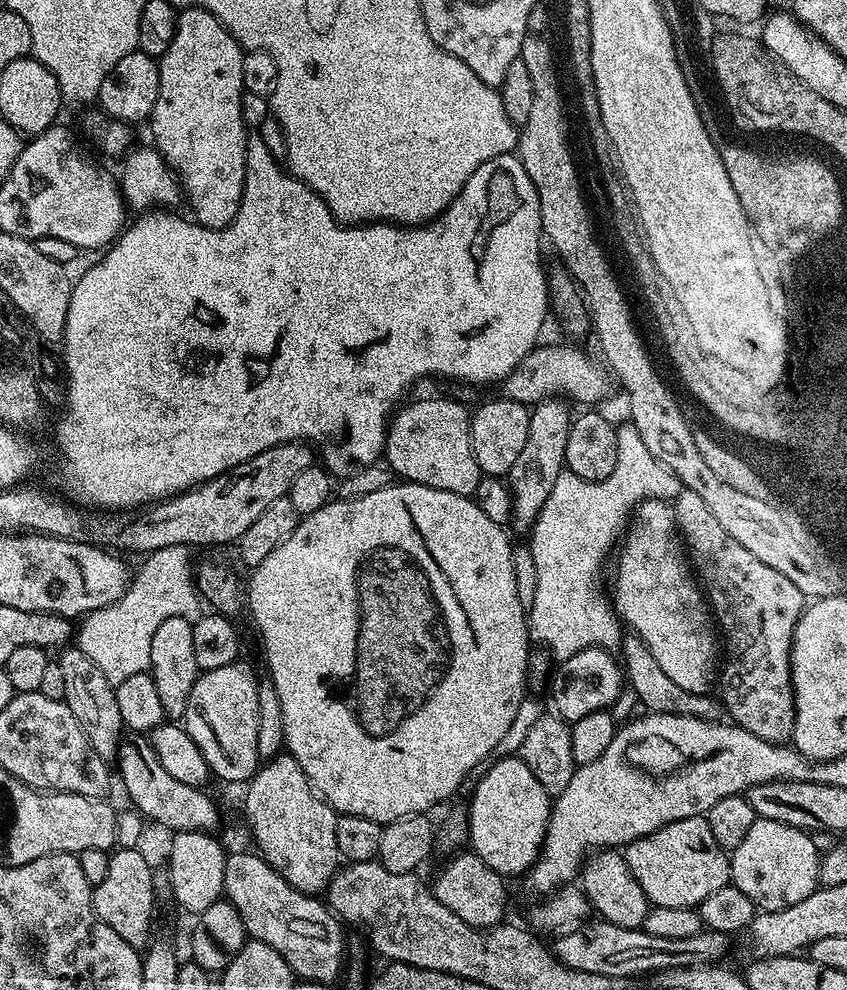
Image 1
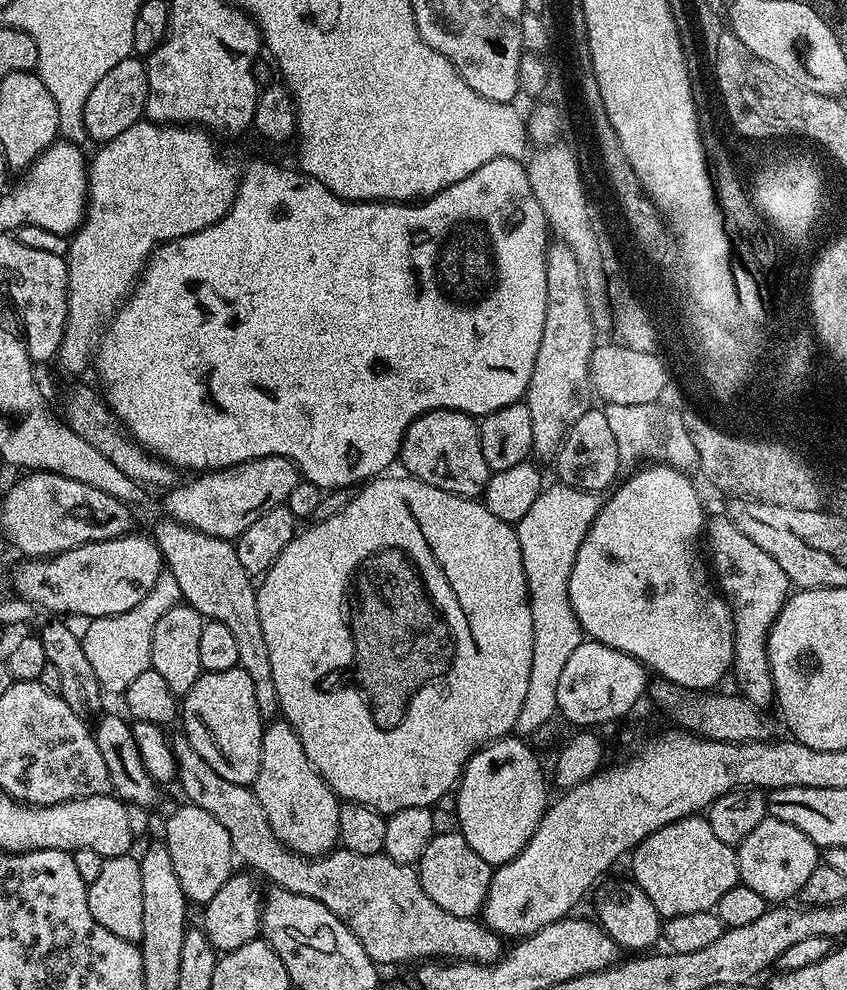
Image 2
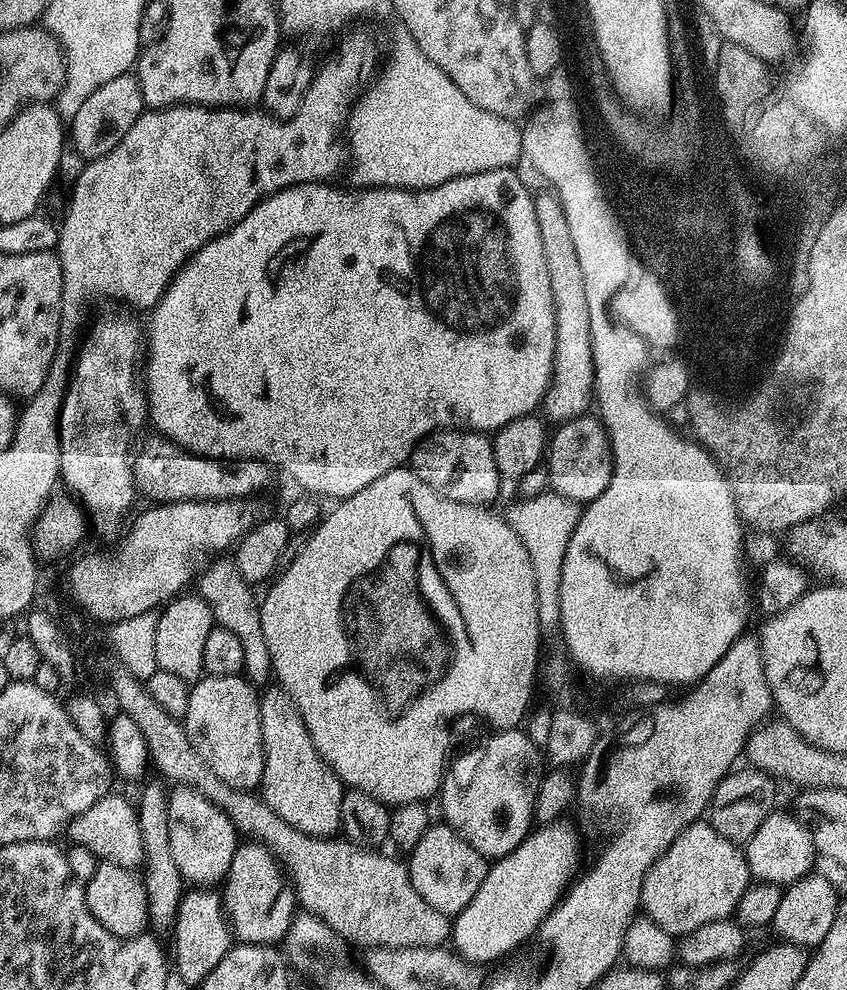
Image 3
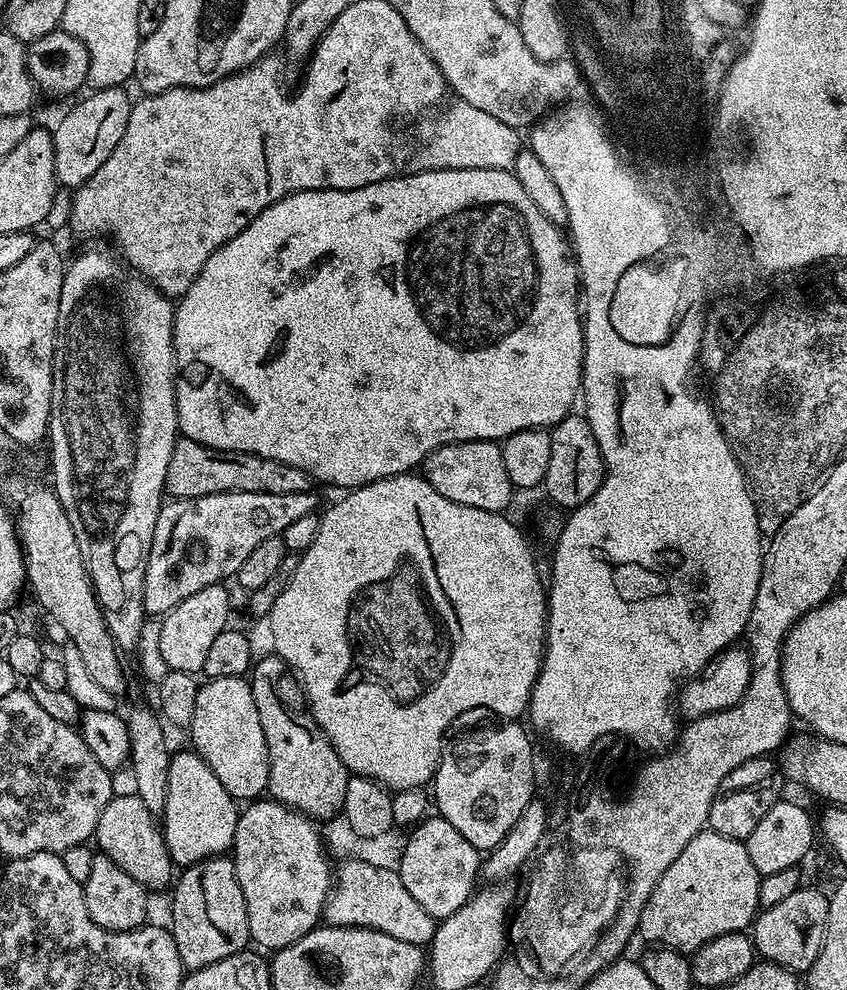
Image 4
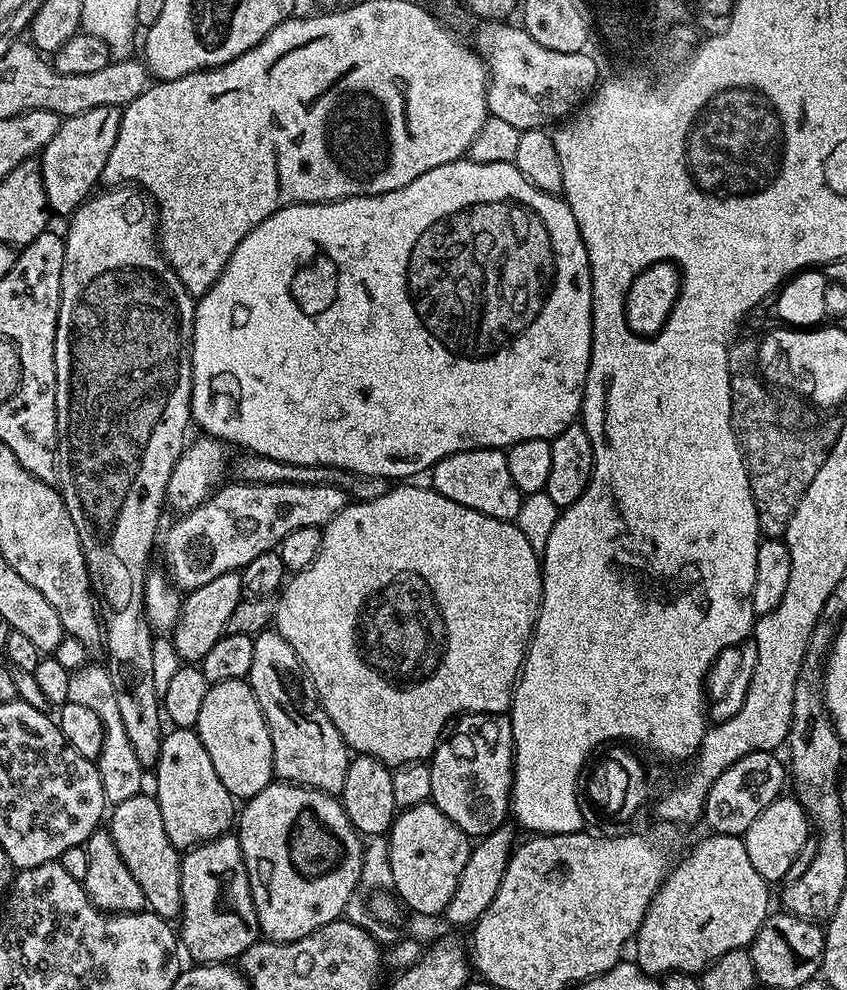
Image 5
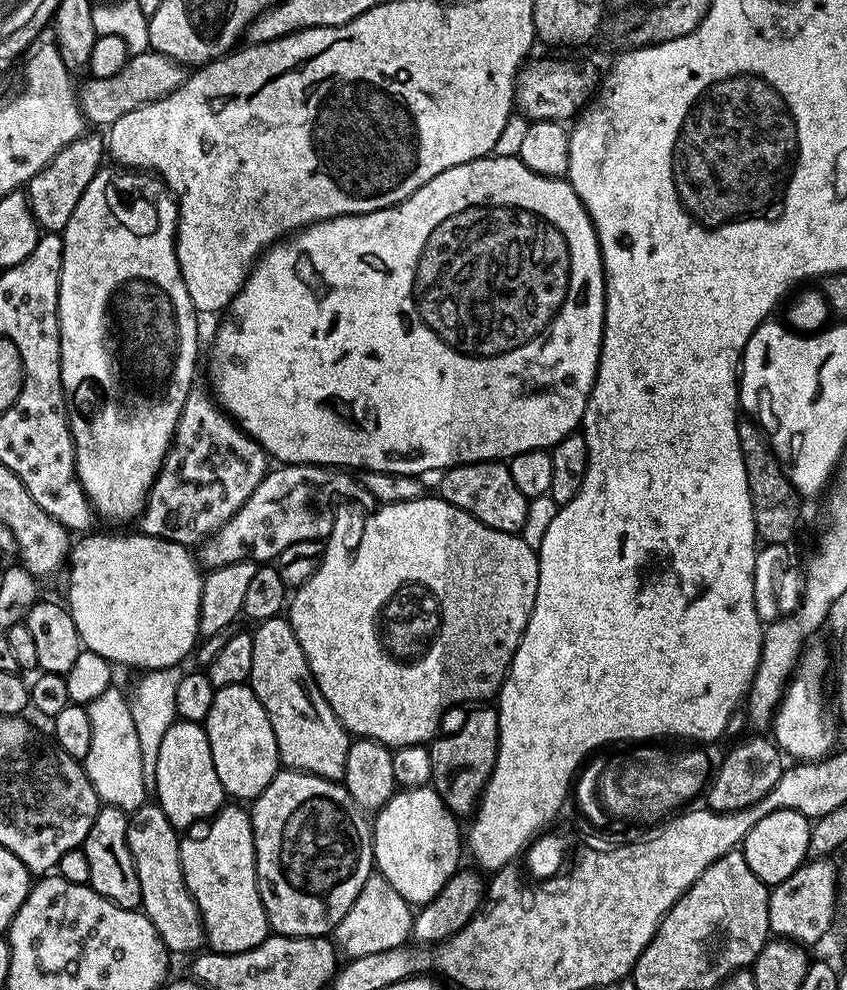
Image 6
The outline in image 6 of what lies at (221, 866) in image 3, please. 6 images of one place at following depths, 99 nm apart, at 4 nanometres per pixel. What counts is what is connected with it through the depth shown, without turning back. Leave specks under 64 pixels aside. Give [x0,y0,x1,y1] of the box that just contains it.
[154,719,226,830]

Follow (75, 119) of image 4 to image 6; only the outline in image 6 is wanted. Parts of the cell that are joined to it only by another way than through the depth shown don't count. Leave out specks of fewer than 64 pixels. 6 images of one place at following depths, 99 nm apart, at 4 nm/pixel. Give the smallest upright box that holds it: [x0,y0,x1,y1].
[28,134,105,233]

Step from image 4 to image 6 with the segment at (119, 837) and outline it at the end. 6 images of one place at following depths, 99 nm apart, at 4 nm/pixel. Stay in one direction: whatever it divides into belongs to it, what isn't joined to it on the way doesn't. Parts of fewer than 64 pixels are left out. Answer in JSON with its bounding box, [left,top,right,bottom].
[128,802,206,954]

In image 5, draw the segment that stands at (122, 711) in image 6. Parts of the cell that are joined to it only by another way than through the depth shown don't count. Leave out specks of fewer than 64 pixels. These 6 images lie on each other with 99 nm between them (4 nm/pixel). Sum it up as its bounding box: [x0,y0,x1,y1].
[68,667,146,806]

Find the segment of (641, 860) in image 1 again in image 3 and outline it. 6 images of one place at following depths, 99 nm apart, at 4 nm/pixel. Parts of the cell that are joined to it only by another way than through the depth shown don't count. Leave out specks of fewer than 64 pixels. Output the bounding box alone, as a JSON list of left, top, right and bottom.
[640,822,750,938]

